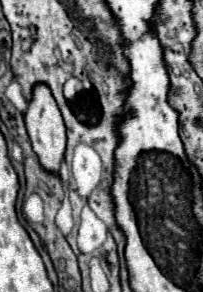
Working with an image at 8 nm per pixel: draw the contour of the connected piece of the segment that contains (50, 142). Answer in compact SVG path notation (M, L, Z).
M46 85L34 87L24 119L32 149L38 155L42 169L52 175L60 175L60 165L66 153L66 125Z

